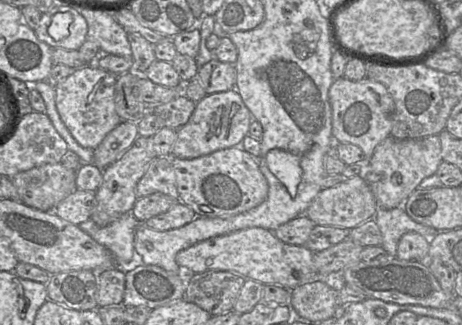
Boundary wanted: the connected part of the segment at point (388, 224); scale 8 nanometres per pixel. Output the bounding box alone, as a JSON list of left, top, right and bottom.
[374,207,438,257]

